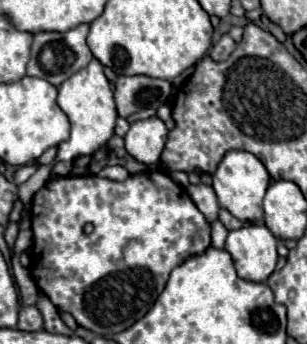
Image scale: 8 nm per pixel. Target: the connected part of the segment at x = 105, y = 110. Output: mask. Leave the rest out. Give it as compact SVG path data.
M94 58L90 64L58 86L58 106L66 112L70 120L70 136L62 144L58 144L56 160L70 162L76 156L90 156L96 148L100 148L112 134L116 124L116 102L110 88L108 78L104 76L104 66Z

